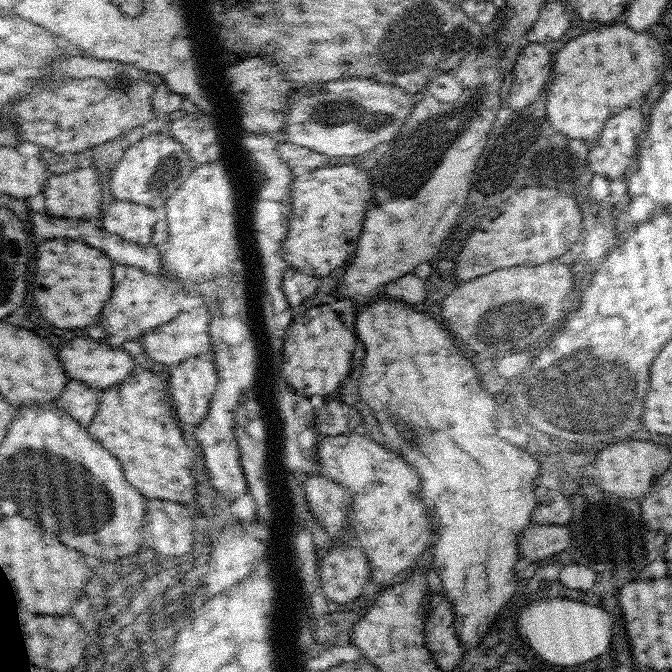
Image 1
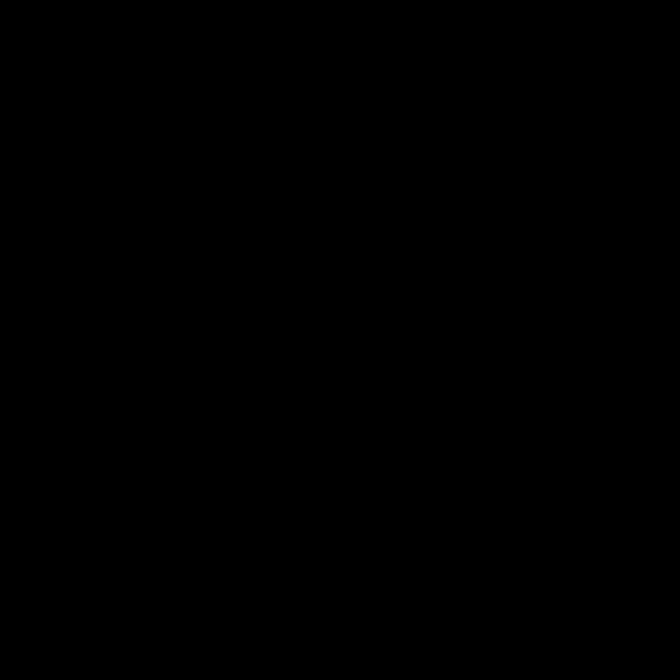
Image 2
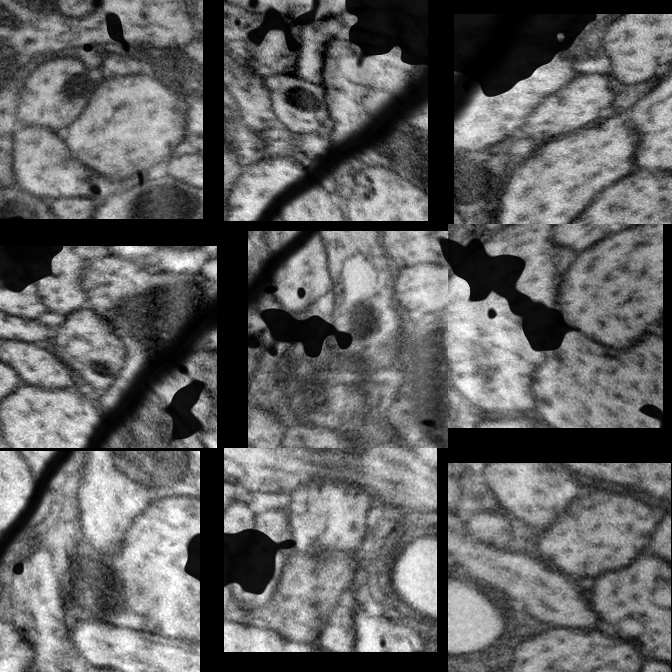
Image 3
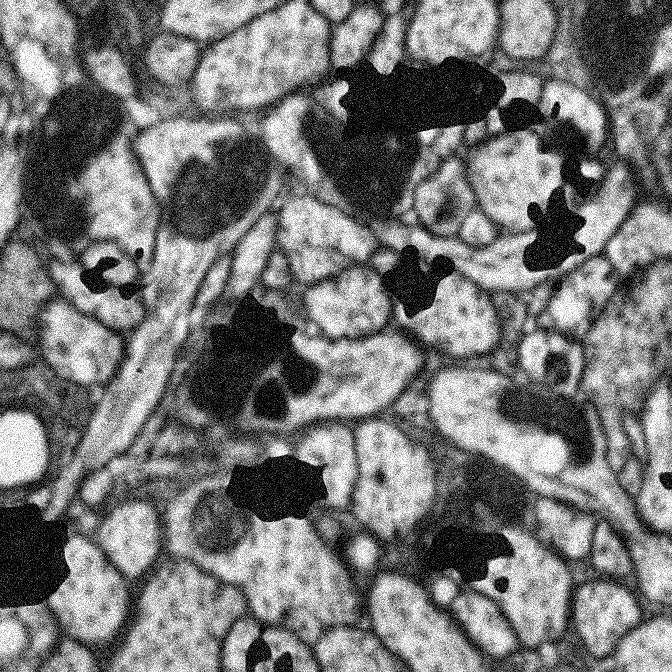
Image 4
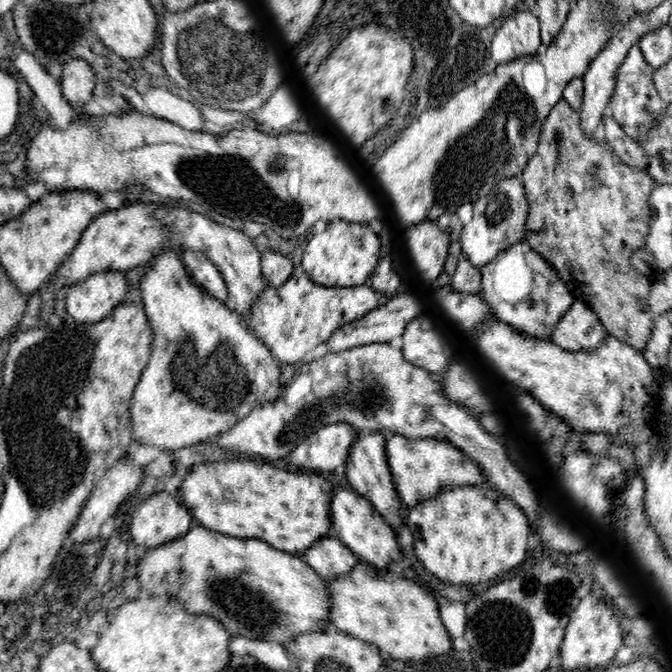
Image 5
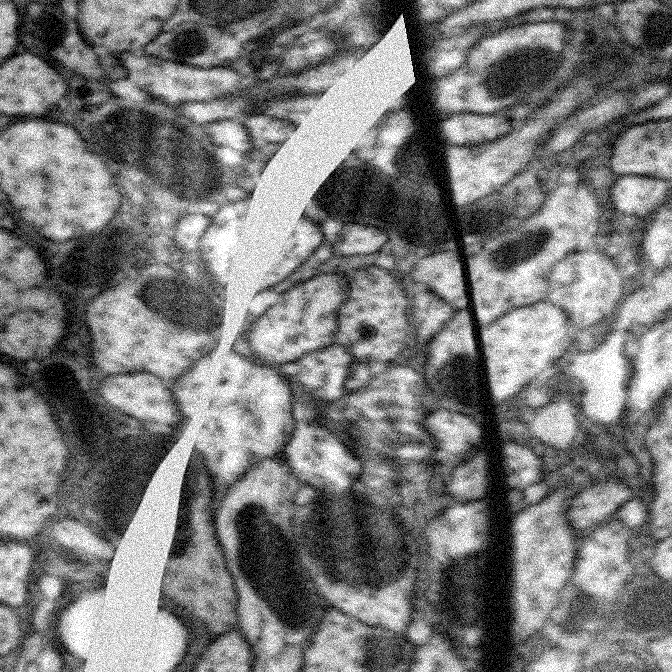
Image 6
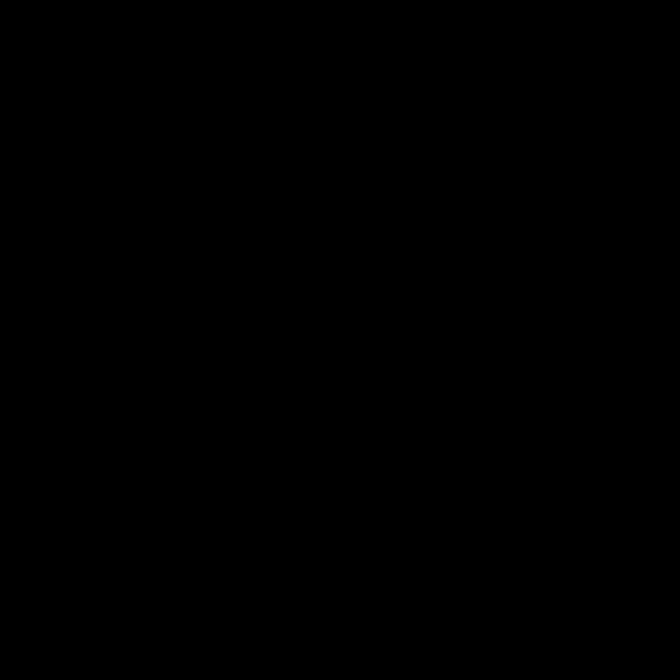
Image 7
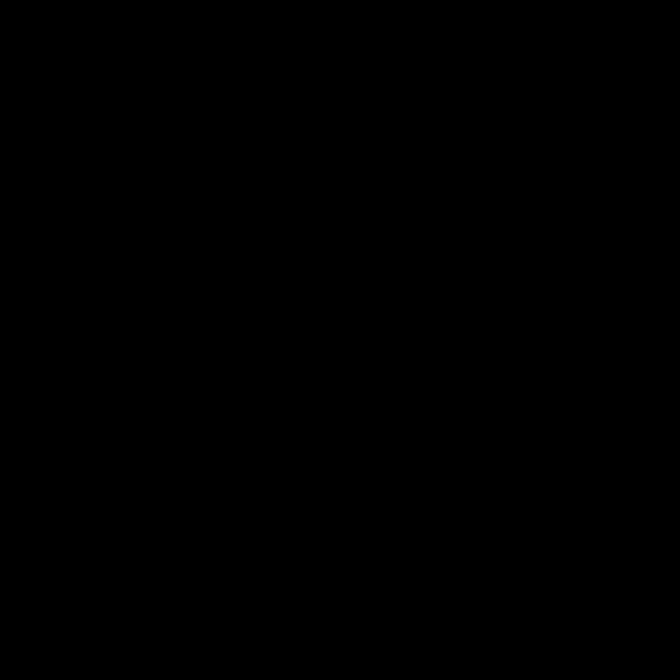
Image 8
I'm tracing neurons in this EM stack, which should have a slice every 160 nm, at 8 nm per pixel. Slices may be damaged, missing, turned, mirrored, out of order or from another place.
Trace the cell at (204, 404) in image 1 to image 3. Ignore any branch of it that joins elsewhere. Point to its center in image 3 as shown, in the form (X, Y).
(89, 346)

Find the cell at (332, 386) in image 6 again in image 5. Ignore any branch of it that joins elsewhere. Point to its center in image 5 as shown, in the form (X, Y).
(296, 317)

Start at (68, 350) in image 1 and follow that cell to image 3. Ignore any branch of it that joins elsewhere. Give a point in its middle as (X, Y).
(39, 367)

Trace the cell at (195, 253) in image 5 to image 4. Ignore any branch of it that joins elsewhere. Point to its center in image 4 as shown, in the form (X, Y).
(214, 280)

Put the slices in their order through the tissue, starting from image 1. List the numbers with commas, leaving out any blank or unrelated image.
1, 5, 4, 3, 6

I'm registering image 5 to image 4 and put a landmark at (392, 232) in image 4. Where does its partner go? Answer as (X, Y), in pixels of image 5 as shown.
(382, 323)

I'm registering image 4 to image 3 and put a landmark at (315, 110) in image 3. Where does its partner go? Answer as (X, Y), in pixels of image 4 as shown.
(544, 377)

